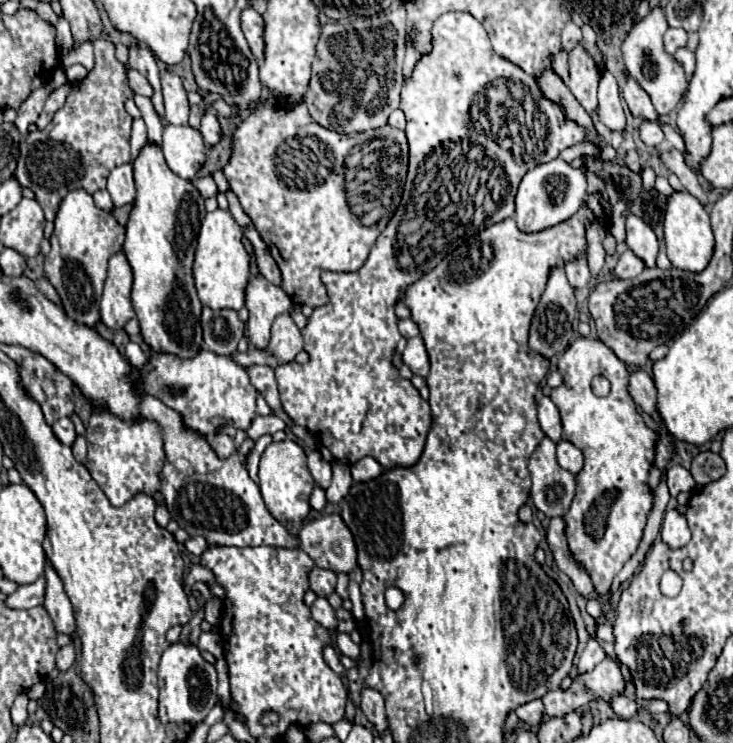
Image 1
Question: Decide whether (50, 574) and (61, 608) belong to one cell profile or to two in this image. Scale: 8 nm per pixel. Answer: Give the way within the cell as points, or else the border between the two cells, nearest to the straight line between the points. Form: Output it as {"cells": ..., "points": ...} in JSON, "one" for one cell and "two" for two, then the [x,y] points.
{"cells":"one","points":[[52,594]]}

